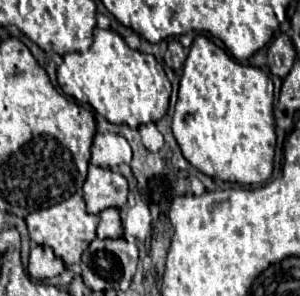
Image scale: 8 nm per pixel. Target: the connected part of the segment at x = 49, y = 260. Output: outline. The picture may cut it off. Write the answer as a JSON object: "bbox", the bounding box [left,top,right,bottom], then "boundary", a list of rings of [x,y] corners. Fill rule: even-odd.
{"bbox":[28,244,64,280],"boundary":[[[32,244],[30,246],[30,262],[28,262],[28,274],[34,280],[52,278],[64,272],[64,262],[54,256],[50,246]]]}

